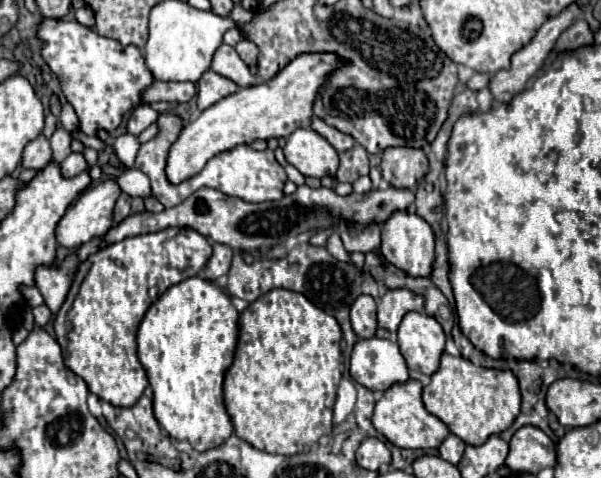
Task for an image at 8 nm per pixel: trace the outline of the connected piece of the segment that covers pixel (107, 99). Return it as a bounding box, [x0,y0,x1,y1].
[36,18,152,136]

